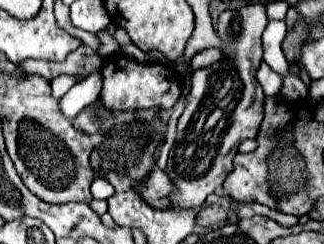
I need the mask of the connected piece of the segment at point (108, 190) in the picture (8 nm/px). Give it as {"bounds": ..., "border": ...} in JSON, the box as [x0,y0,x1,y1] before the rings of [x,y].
{"bounds":[90,177,115,200],"border":[[[96,177],[90,187],[94,199],[107,200],[115,193],[114,187],[104,178]]]}

